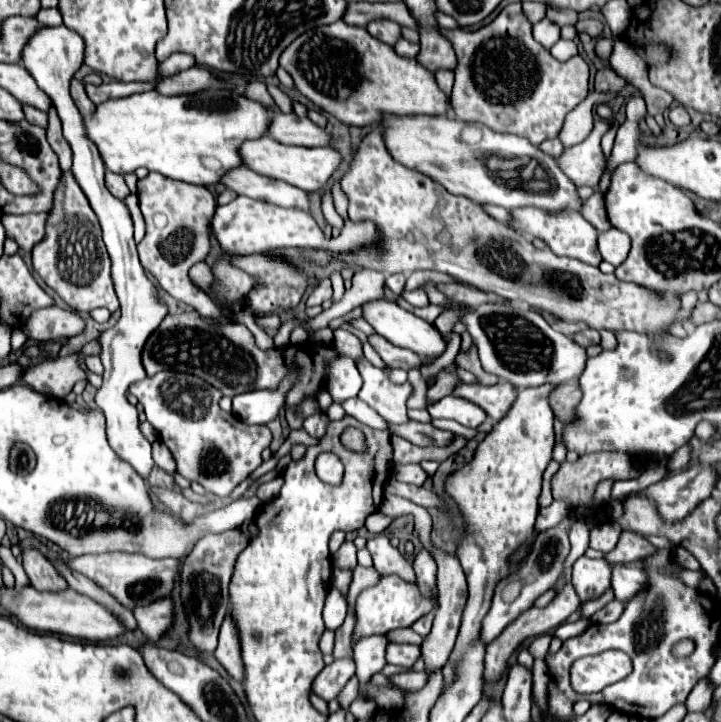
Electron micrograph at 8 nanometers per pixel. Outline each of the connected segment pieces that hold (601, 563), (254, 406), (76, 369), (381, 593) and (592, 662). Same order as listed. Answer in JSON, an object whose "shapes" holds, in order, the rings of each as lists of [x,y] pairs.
{"shapes":[[[[580,556],[574,562],[572,586],[582,602],[600,598],[610,586],[610,564],[606,560],[590,560]]],[[[290,374],[282,386],[272,392],[272,390],[256,390],[256,392],[246,392],[238,394],[232,398],[232,412],[244,422],[244,424],[268,424],[274,418],[278,418],[282,406],[284,406],[284,394],[290,388],[290,382],[294,376]]],[[[100,340],[88,342],[78,354],[72,356],[60,356],[54,360],[44,360],[38,364],[32,364],[26,368],[22,382],[34,388],[36,392],[42,392],[44,396],[64,400],[72,386],[80,380],[86,380],[86,370],[82,370],[80,360],[86,356],[100,356]]],[[[396,574],[382,576],[376,586],[362,590],[358,596],[358,622],[356,622],[356,628],[352,634],[352,646],[360,638],[366,638],[372,634],[388,634],[390,630],[396,630],[396,628],[408,628],[418,618],[428,614],[430,610],[432,610],[432,606],[428,604],[428,600],[424,600],[420,596],[416,584],[406,582]]],[[[608,650],[596,656],[580,658],[572,664],[572,688],[582,694],[598,692],[608,684],[626,678],[632,672],[630,656],[620,650]]]]}

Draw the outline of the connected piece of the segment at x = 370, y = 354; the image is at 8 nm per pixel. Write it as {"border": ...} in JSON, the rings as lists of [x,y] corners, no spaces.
{"border":[[[365,342],[362,345],[362,350],[365,358],[375,367],[384,370],[386,368],[386,364],[381,359],[379,354],[375,351],[375,349],[368,343]]]}

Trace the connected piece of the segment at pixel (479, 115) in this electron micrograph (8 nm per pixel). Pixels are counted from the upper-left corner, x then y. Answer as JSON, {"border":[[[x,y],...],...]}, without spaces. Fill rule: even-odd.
{"border":[[[508,4],[494,22],[476,32],[464,32],[462,28],[444,32],[454,46],[458,60],[452,88],[452,114],[456,120],[478,122],[492,128],[494,132],[518,134],[538,146],[548,138],[556,138],[568,112],[572,112],[588,96],[588,64],[580,56],[558,62],[542,44],[532,38],[532,26],[522,14],[520,4]]]}

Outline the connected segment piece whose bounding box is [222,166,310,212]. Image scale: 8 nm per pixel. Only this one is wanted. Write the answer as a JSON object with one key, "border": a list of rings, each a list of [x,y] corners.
{"border":[[[246,166],[234,168],[234,172],[228,172],[222,178],[222,184],[254,200],[262,200],[280,208],[302,208],[304,212],[310,212],[310,200],[304,190],[294,188],[282,180],[266,178],[258,172],[252,172]]]}

